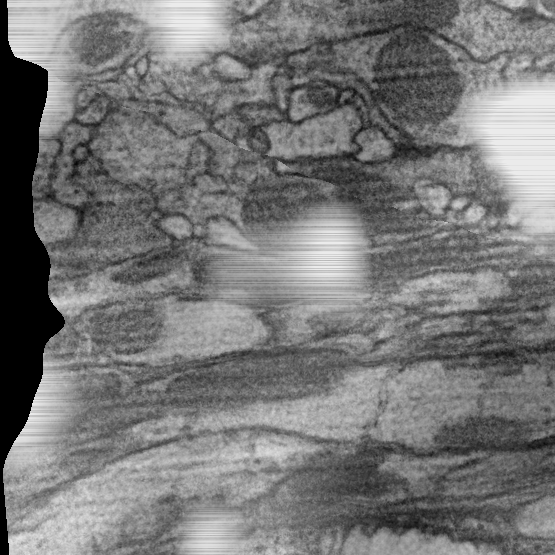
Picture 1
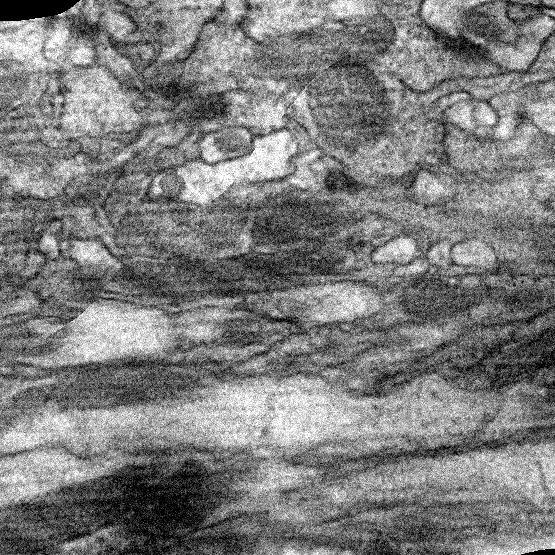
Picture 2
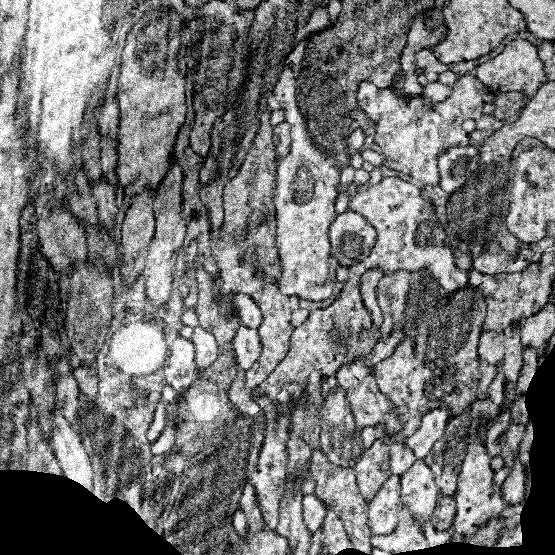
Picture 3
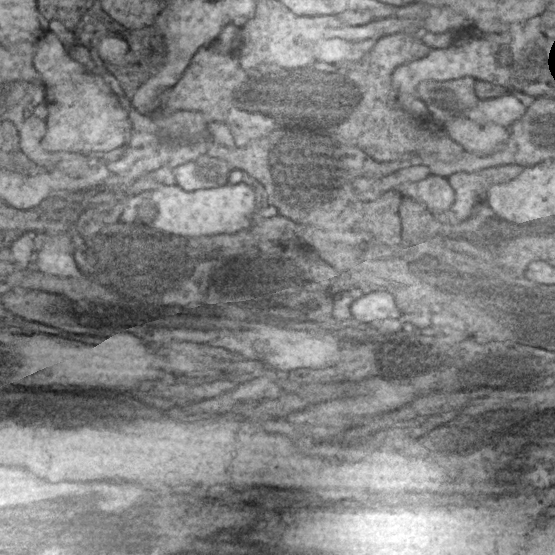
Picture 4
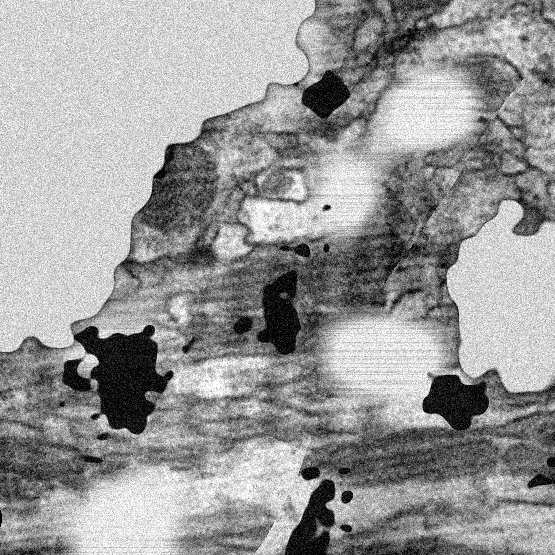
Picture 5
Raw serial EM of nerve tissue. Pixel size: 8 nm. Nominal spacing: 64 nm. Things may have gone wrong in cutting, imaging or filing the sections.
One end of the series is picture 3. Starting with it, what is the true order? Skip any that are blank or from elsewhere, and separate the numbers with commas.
3, 4, 2, 5, 1

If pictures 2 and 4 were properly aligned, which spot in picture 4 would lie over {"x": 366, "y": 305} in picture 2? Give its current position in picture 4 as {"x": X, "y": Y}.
{"x": 339, "y": 355}

